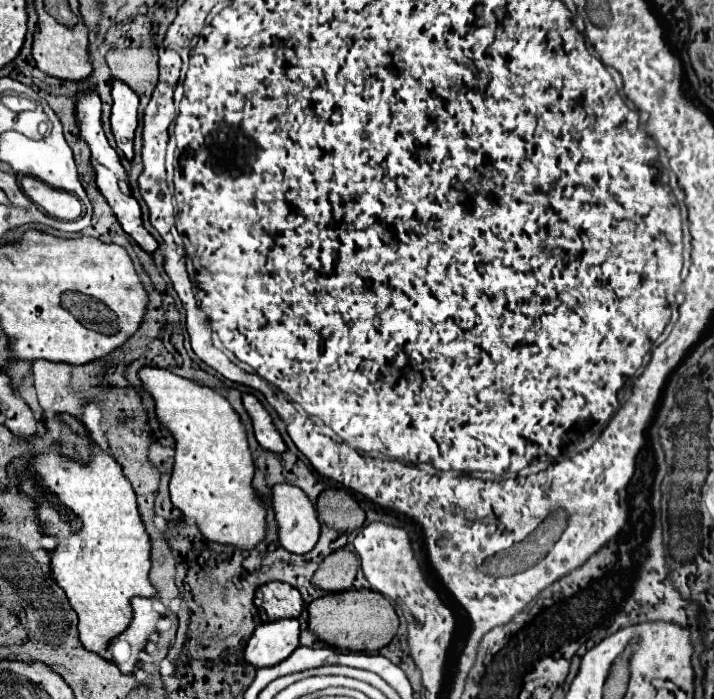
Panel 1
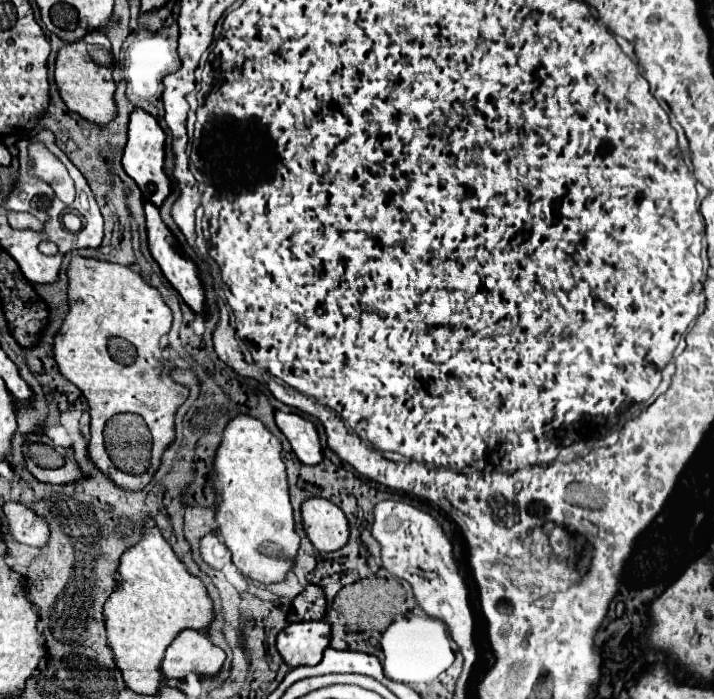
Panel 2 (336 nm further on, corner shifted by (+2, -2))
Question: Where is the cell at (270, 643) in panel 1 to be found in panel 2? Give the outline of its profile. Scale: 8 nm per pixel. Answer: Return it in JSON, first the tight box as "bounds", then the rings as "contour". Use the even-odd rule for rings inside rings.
{"bounds":[276,620,330,668],"contour":[[[324,620],[288,624],[276,638],[276,648],[280,656],[292,668],[318,664],[328,644],[330,624],[326,624]]]}

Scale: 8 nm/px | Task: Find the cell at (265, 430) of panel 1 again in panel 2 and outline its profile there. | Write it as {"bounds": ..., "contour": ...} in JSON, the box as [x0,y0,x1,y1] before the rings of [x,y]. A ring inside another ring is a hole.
{"bounds":[274,412,322,464],"contour":[[[274,412],[276,424],[282,430],[282,434],[288,438],[292,452],[298,456],[302,464],[318,464],[322,460],[322,450],[320,450],[320,440],[318,432],[312,422],[302,418],[300,414],[294,412]]]}

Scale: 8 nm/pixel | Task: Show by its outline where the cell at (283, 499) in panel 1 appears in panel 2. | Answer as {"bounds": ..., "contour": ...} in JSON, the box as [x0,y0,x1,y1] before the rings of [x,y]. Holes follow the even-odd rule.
{"bounds":[302,498,348,552],"contour":[[[308,498],[302,504],[302,528],[318,552],[334,552],[348,542],[344,512],[322,498]]]}

